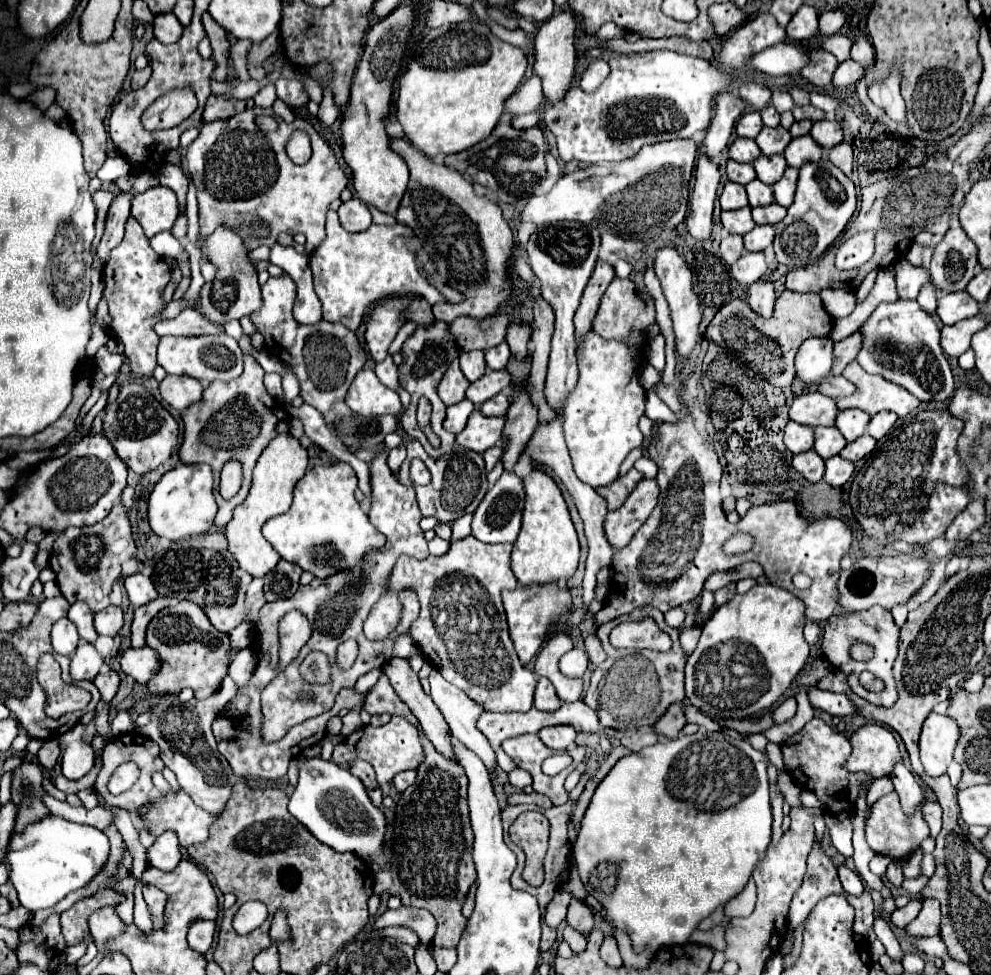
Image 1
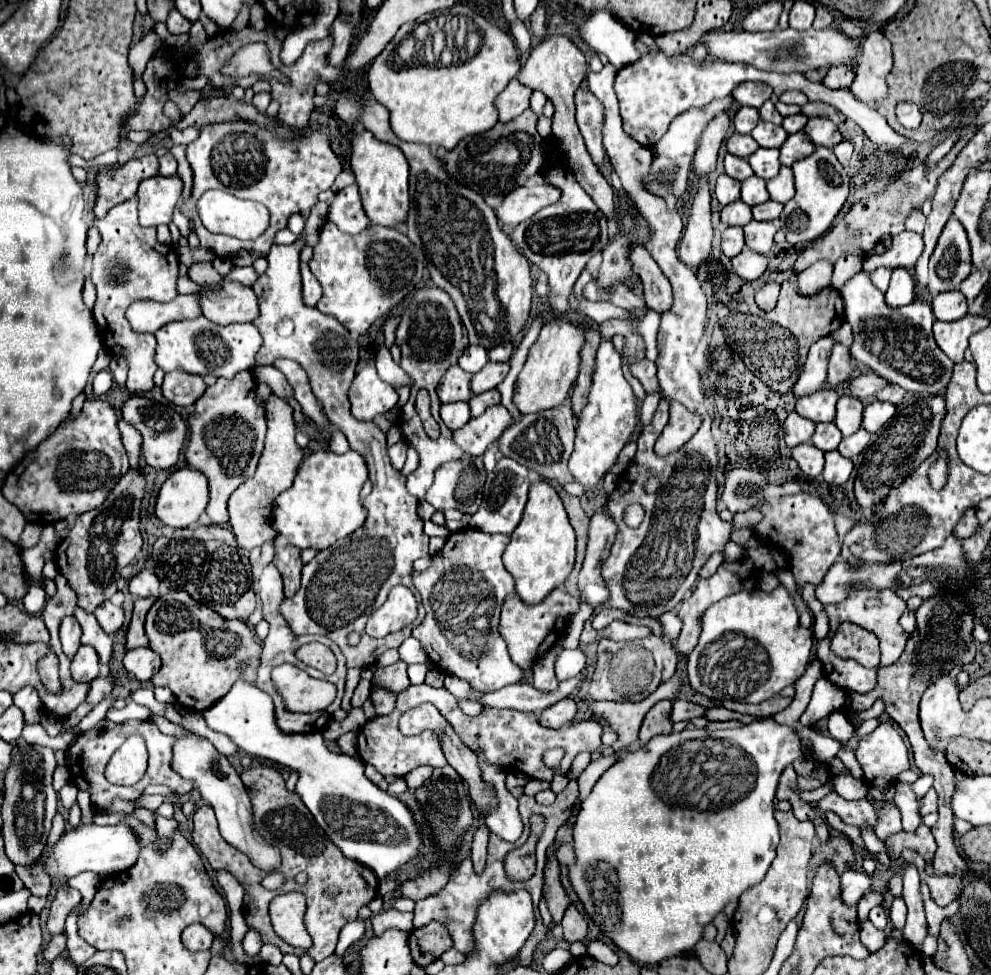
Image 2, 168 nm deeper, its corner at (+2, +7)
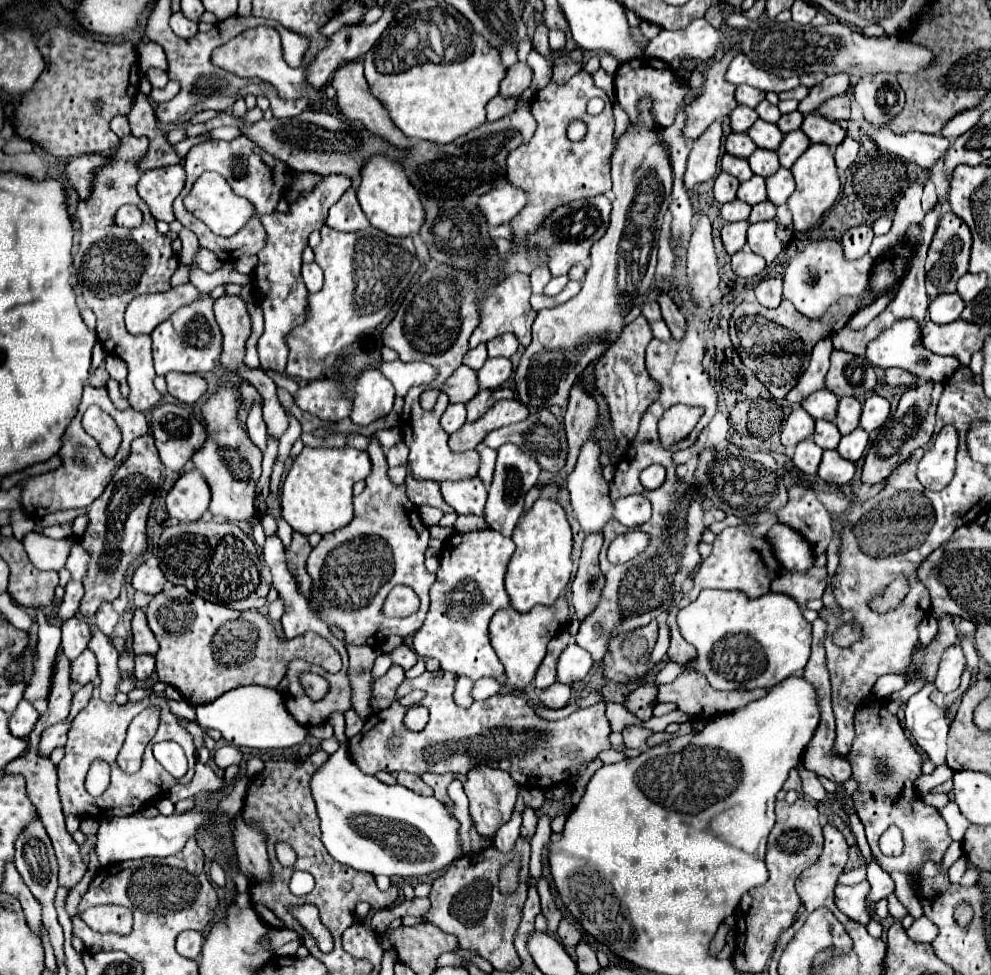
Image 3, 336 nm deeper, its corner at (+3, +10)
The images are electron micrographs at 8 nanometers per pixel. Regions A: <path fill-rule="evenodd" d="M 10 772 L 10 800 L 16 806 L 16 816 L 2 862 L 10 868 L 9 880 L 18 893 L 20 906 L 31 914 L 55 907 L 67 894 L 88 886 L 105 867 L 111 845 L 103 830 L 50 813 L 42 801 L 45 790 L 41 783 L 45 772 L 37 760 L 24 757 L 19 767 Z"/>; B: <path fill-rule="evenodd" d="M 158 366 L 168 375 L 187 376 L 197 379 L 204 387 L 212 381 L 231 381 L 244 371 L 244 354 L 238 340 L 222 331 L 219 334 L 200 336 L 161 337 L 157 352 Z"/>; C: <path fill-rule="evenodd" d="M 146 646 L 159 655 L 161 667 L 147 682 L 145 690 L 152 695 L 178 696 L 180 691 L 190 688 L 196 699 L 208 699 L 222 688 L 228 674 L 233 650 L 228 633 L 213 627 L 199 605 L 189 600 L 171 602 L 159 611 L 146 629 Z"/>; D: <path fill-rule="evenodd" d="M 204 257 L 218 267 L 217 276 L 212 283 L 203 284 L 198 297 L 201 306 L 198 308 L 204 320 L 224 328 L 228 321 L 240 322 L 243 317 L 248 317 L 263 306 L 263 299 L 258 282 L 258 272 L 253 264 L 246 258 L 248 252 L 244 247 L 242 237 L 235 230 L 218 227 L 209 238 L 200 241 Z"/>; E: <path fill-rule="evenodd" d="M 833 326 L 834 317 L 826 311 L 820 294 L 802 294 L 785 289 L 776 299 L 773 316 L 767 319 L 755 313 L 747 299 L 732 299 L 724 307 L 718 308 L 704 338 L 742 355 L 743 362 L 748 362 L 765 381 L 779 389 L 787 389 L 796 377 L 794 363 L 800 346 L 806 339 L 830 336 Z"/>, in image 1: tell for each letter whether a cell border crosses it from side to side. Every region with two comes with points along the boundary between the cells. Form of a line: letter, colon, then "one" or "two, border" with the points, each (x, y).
A: two, border (52, 814), (44, 819), (30, 823), (24, 831), (12, 836)
B: one
C: one
D: one
E: one

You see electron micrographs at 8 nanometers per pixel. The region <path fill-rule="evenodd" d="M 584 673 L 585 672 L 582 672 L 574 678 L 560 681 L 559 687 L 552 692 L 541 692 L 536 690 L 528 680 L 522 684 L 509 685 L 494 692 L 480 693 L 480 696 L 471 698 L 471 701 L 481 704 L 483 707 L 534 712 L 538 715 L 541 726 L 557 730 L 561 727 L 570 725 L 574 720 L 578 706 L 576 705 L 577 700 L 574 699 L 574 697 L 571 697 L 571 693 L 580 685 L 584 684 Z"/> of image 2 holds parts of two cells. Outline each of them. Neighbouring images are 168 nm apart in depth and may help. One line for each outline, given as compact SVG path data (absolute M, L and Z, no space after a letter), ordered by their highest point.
M584 673L560 681L559 687L552 692L536 690L528 680L522 684L509 685L494 692L480 693L480 696L471 698L471 701L481 704L483 707L512 709L538 714L545 708L557 704L559 699L571 697L571 693L584 684Z
M574 697L562 698L557 704L542 710L541 713L537 714L541 726L557 730L570 725L578 709L576 701Z

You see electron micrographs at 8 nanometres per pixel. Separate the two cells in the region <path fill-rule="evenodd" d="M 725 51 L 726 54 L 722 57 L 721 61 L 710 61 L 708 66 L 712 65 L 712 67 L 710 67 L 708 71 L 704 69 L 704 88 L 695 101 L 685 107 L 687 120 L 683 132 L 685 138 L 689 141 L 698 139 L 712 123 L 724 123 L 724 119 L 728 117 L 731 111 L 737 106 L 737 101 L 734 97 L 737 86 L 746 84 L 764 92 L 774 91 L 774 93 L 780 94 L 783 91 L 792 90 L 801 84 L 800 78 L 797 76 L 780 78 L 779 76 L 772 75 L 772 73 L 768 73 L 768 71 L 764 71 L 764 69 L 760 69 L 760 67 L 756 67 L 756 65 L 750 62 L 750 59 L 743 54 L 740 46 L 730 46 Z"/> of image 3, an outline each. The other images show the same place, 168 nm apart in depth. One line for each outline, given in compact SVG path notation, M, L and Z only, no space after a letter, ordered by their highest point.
M730 46L721 61L710 61L708 71L704 69L704 88L695 101L685 107L687 120L683 129L689 141L698 139L714 122L723 122L737 106L734 97L736 85L729 83L725 76L729 63L738 54L743 54L740 46Z
M738 54L737 57L732 59L725 78L729 83L736 86L746 84L764 92L774 91L776 94L792 90L801 84L800 78L797 76L780 78L760 69L760 67L756 67L745 54Z

